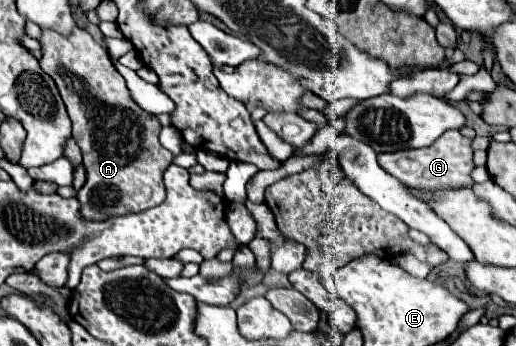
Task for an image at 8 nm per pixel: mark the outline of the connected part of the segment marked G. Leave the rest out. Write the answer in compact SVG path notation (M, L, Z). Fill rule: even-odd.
M457 129L445 131L433 145L423 149L405 149L397 153L377 155L379 165L407 187L415 189L455 189L457 185L473 185L473 147L471 139L463 137Z

